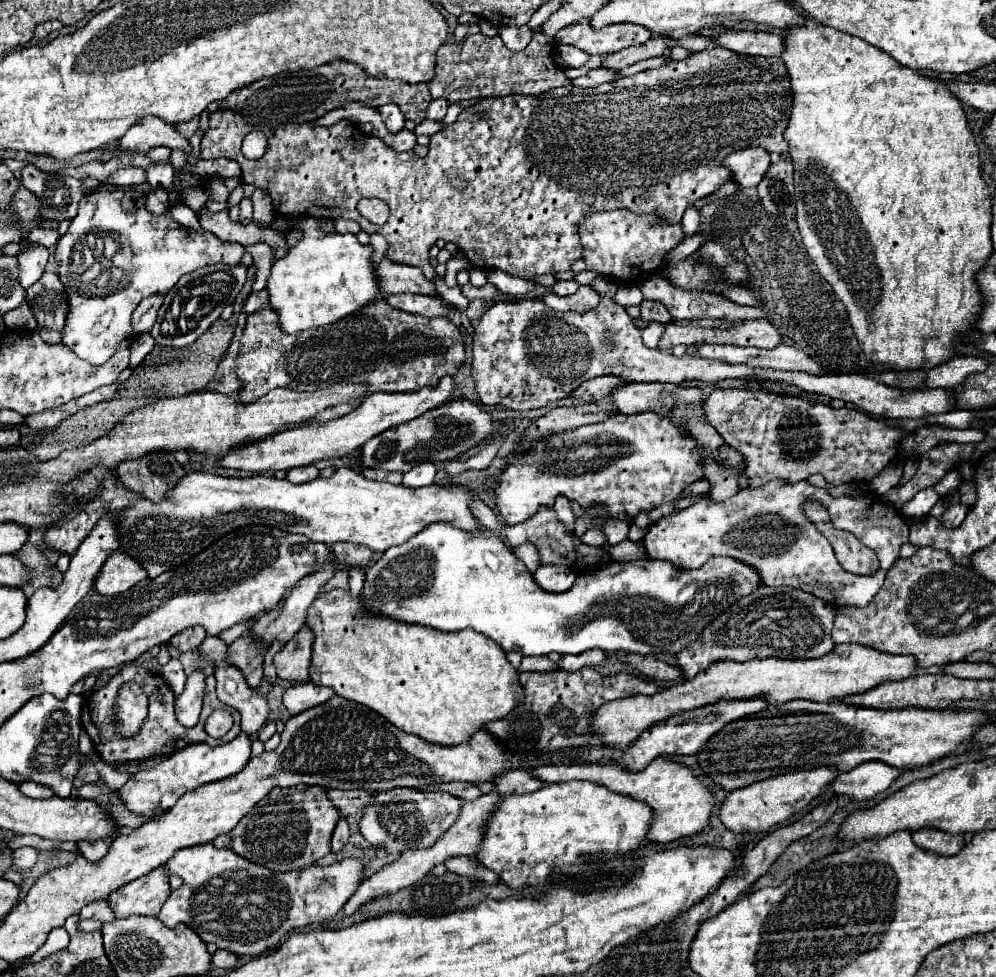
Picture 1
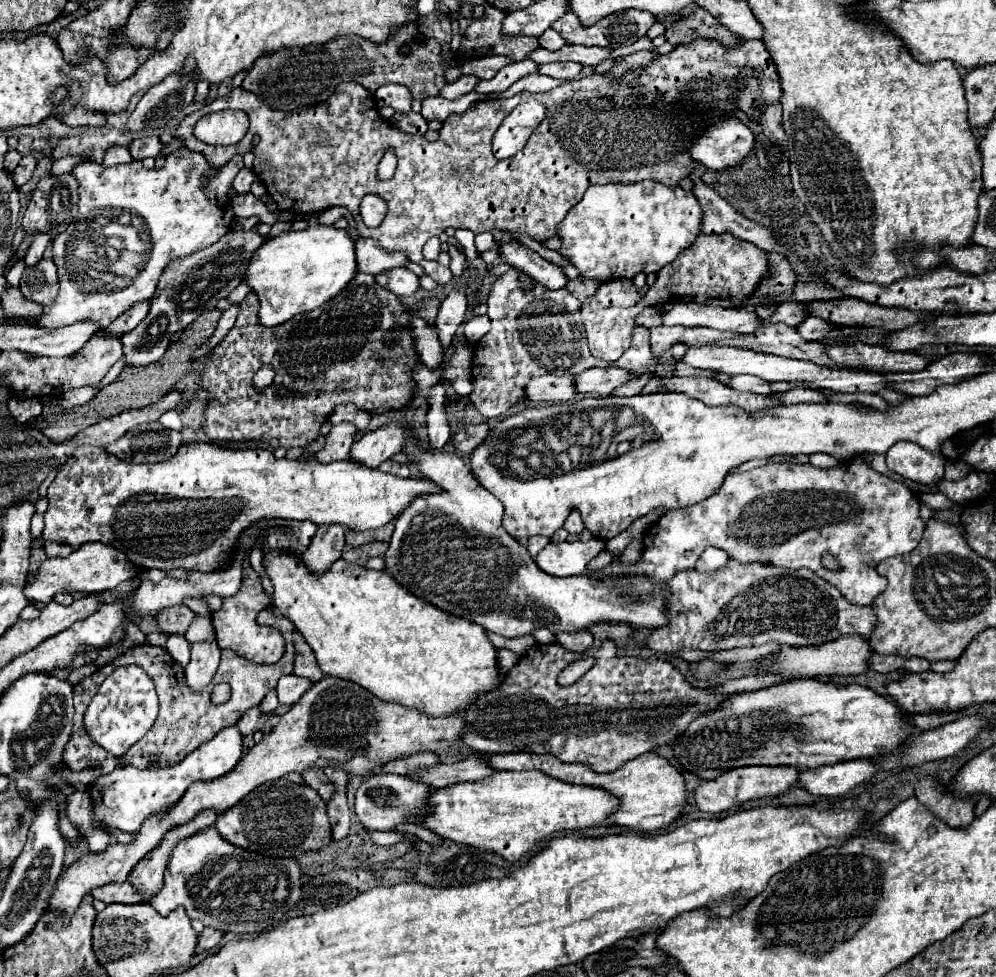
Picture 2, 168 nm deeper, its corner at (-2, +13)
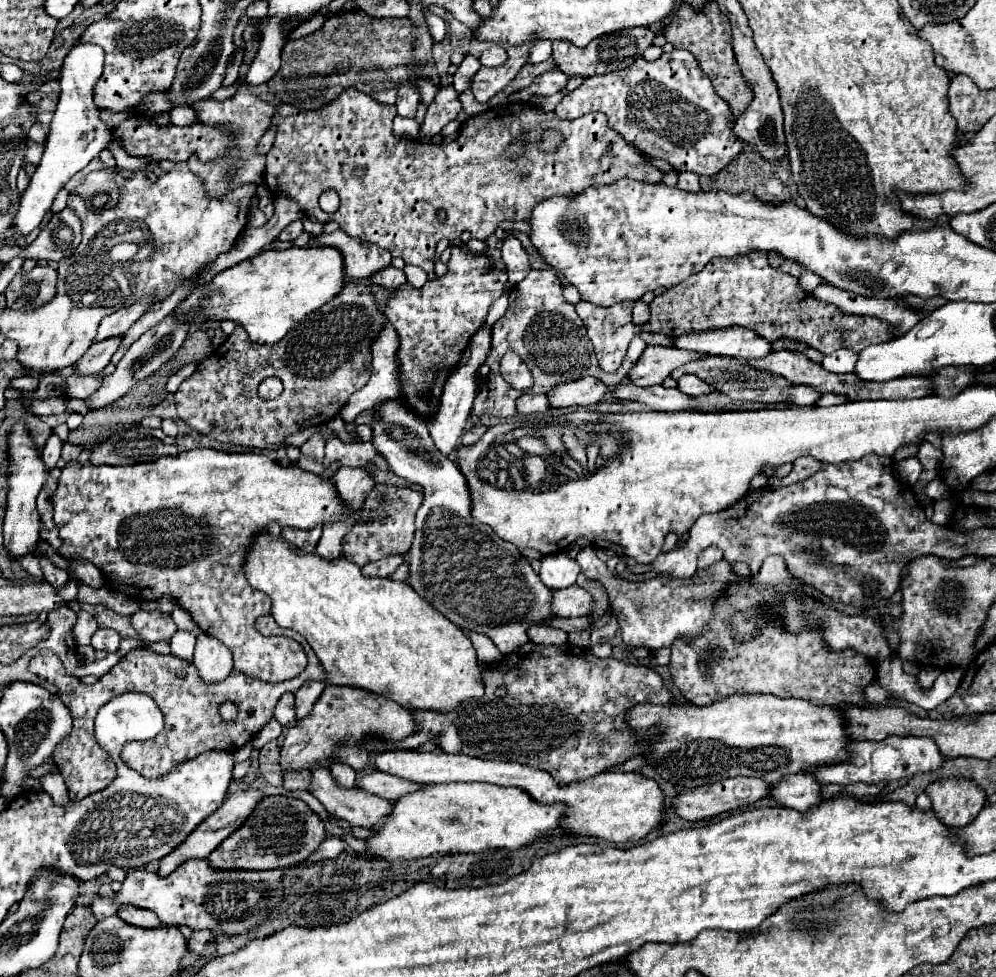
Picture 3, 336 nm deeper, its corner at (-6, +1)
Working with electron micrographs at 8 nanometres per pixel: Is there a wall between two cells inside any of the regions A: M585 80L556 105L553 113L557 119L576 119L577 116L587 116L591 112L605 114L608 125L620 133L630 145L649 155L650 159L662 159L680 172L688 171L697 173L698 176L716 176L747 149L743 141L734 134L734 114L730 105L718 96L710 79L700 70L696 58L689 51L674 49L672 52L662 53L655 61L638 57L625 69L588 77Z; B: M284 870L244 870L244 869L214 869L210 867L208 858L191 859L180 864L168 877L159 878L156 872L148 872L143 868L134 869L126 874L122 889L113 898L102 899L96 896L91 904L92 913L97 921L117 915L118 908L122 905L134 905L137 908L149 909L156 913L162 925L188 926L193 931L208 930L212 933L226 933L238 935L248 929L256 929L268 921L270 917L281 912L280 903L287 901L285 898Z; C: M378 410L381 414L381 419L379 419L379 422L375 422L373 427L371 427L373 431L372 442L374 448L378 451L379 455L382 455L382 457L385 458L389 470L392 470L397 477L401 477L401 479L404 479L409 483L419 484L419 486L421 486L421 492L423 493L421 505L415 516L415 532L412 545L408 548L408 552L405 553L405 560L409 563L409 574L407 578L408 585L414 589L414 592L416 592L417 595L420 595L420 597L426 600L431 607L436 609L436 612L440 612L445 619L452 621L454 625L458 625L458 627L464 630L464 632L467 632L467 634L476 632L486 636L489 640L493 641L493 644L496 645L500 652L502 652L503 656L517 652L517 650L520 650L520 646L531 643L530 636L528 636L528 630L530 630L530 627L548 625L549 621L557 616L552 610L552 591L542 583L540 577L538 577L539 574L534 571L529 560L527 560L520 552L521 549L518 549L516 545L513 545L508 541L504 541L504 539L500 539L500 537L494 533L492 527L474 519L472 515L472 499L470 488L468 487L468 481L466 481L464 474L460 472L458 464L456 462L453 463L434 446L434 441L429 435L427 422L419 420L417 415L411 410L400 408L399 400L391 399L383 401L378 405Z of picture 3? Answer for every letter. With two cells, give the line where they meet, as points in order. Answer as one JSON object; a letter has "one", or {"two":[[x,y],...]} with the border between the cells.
{"A":"one","B":"one","C":"one"}

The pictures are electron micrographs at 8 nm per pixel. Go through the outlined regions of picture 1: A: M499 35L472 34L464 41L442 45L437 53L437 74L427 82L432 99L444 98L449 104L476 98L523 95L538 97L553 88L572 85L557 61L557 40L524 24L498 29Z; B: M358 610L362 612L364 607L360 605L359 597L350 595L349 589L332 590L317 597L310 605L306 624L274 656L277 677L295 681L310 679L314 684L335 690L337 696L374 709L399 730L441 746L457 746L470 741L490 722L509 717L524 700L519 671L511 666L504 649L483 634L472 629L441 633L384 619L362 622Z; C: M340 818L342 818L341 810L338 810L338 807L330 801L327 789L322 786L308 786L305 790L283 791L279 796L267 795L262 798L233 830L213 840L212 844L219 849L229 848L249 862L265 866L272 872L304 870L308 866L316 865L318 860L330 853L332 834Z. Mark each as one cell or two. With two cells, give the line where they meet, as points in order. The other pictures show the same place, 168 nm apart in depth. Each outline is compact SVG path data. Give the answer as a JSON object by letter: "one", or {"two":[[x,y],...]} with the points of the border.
{"A":{"two":[[534,30],[530,40],[518,50],[509,49],[499,35]]},"B":{"two":[[307,623],[313,631],[313,644],[308,667],[309,678]]},"C":"one"}

